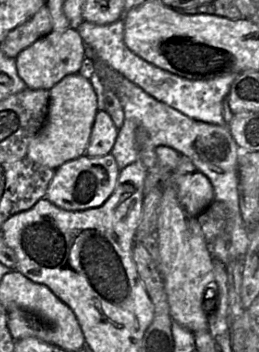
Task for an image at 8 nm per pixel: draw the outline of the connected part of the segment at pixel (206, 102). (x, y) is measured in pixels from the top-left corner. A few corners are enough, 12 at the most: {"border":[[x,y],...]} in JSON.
{"border":[[124,20],[77,28],[97,59],[193,119],[225,125],[238,73],[192,80],[124,42]]}

